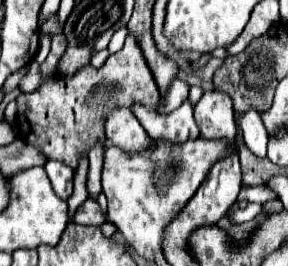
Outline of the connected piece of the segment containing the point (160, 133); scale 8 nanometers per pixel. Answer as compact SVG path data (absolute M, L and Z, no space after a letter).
M185 99L185 103L169 115L157 115L155 111L139 103L135 103L131 111L153 139L181 143L199 137L199 127L193 119L193 105L189 99Z

